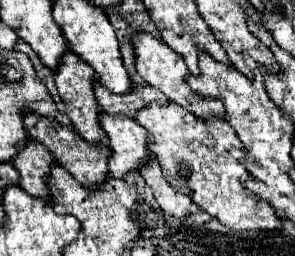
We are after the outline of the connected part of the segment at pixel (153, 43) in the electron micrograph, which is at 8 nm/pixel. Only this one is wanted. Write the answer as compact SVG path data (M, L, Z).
M139 32L131 38L131 44L135 48L135 68L137 68L137 74L149 82L151 86L159 88L169 100L177 102L179 106L183 106L185 110L193 112L195 116L199 118L211 118L215 114L223 116L225 110L223 110L223 102L217 102L217 98L199 98L199 94L195 94L189 86L187 86L187 66L183 62L183 58L171 50L163 40L157 40L153 34L149 32Z

